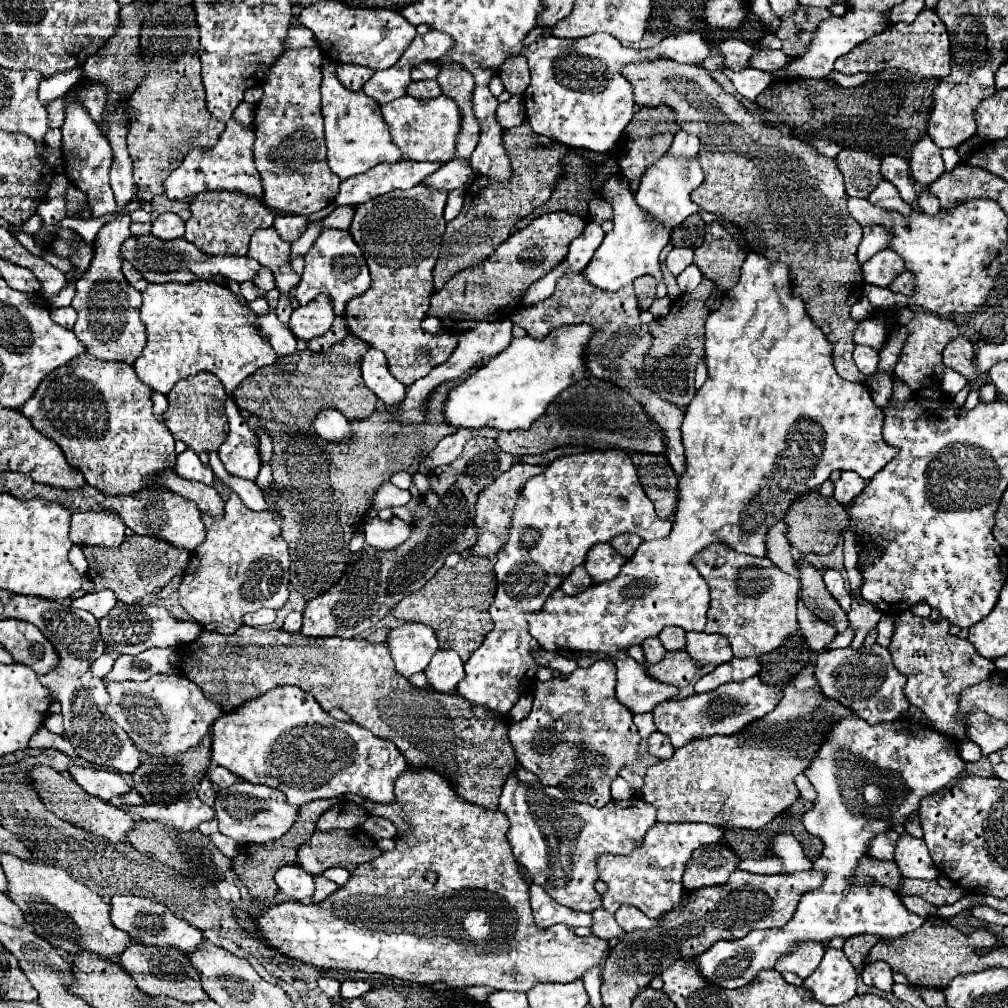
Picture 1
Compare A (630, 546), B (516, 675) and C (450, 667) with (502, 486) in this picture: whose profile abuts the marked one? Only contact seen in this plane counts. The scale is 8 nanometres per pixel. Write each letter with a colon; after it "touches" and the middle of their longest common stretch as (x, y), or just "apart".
A: apart
B: touches (513, 509)
C: apart

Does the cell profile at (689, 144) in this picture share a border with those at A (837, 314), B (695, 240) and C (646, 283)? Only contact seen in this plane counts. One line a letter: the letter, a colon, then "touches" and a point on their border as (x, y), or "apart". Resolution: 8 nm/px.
A: touches (697, 135)
B: apart
C: apart

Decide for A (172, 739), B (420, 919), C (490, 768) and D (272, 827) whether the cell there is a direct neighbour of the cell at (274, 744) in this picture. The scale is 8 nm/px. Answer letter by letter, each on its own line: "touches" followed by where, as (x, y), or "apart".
A: touches (214, 721)
B: touches (393, 791)
C: touches (279, 686)
D: touches (271, 787)

